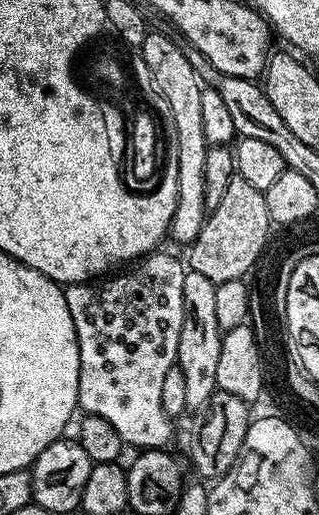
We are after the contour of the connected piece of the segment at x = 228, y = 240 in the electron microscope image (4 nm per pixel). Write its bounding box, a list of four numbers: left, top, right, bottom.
[189,176,272,284]

